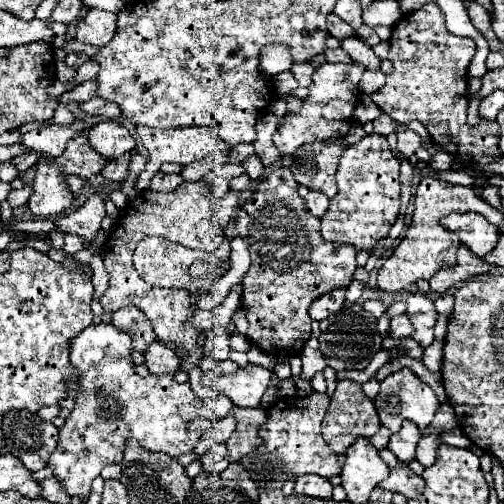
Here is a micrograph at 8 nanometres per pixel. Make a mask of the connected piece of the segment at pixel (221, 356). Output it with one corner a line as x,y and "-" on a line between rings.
226,325
224,327
216,327
204,341
204,353
210,355
216,361
224,361
230,355
230,341
226,335

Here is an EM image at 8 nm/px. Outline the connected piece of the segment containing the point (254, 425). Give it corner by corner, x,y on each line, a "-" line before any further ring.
234,407
232,415
236,417
238,425
234,429
234,433
230,435
230,439
226,441
228,453
232,459
240,459
242,455
250,453
250,449
258,447
258,429
262,425
262,421
266,421
266,411
262,409
242,409
242,407

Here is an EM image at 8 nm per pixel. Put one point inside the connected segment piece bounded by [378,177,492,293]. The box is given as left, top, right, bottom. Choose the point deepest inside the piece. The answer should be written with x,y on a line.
427,247

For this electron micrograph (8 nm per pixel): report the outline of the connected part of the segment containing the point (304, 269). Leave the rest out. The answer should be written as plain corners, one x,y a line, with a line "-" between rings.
288,167
274,169
254,185
250,199
246,199
236,213
238,235
248,245
252,257
250,269
242,279
244,285
242,309
248,319
246,339
260,351
270,353
274,357
292,357
304,349
308,337
312,335
310,331
312,319
308,315
310,301
314,301
314,297
320,297
330,289
348,287
356,271
356,249
352,245
334,245
334,243
322,243
318,247
310,247
308,243
304,245
304,233
318,233
320,219
304,211
302,197
298,195
296,189
298,183
294,181

